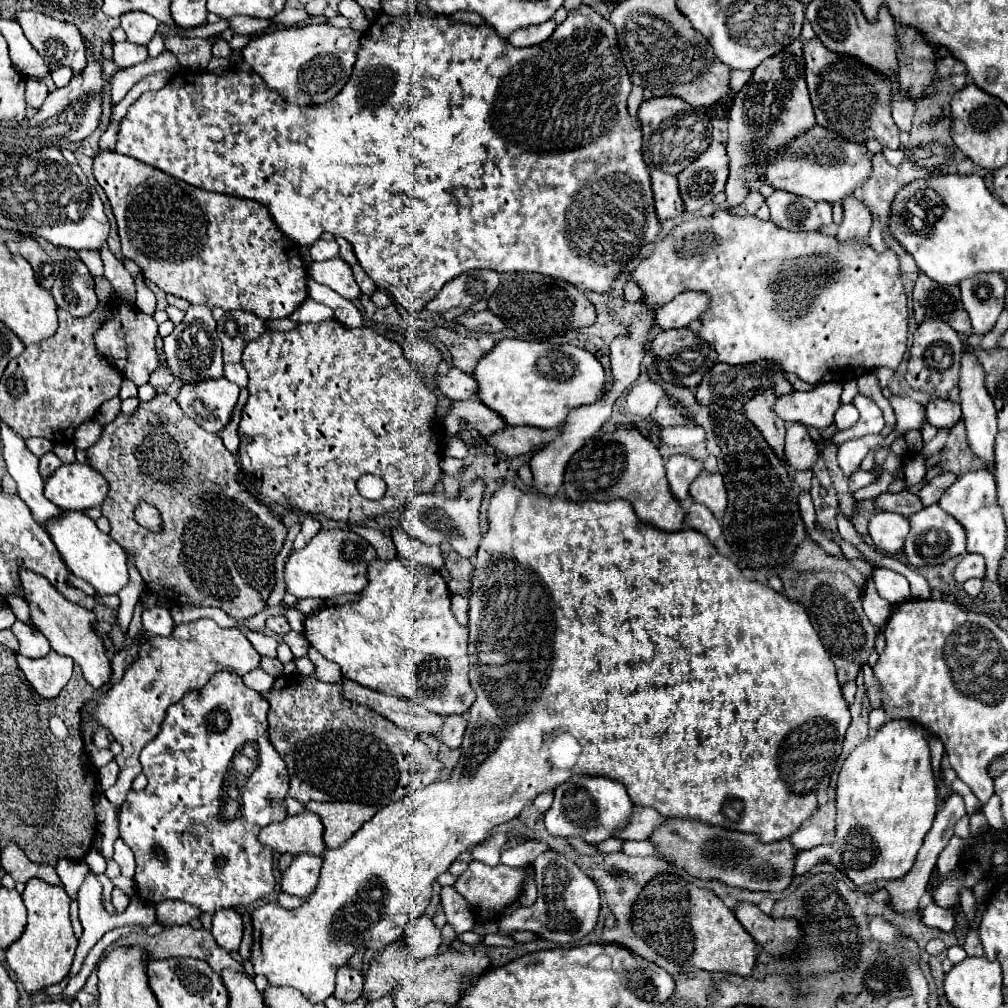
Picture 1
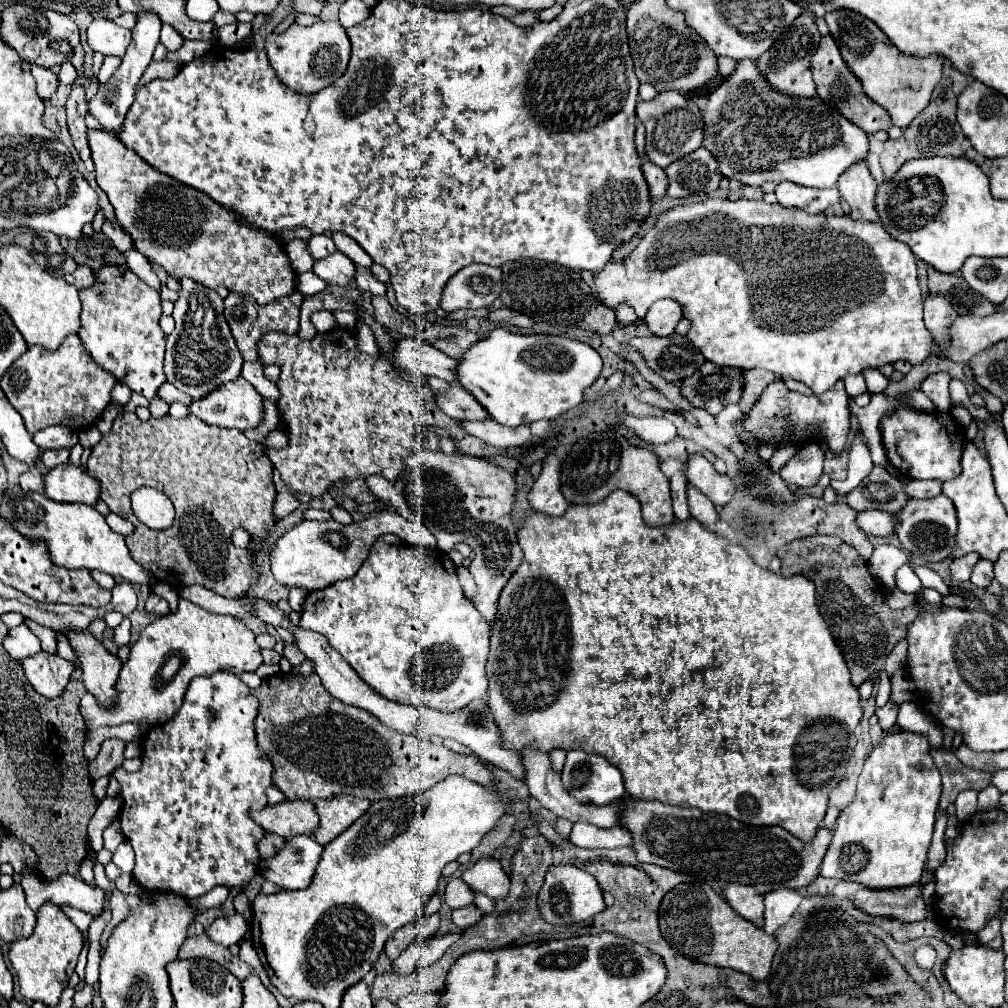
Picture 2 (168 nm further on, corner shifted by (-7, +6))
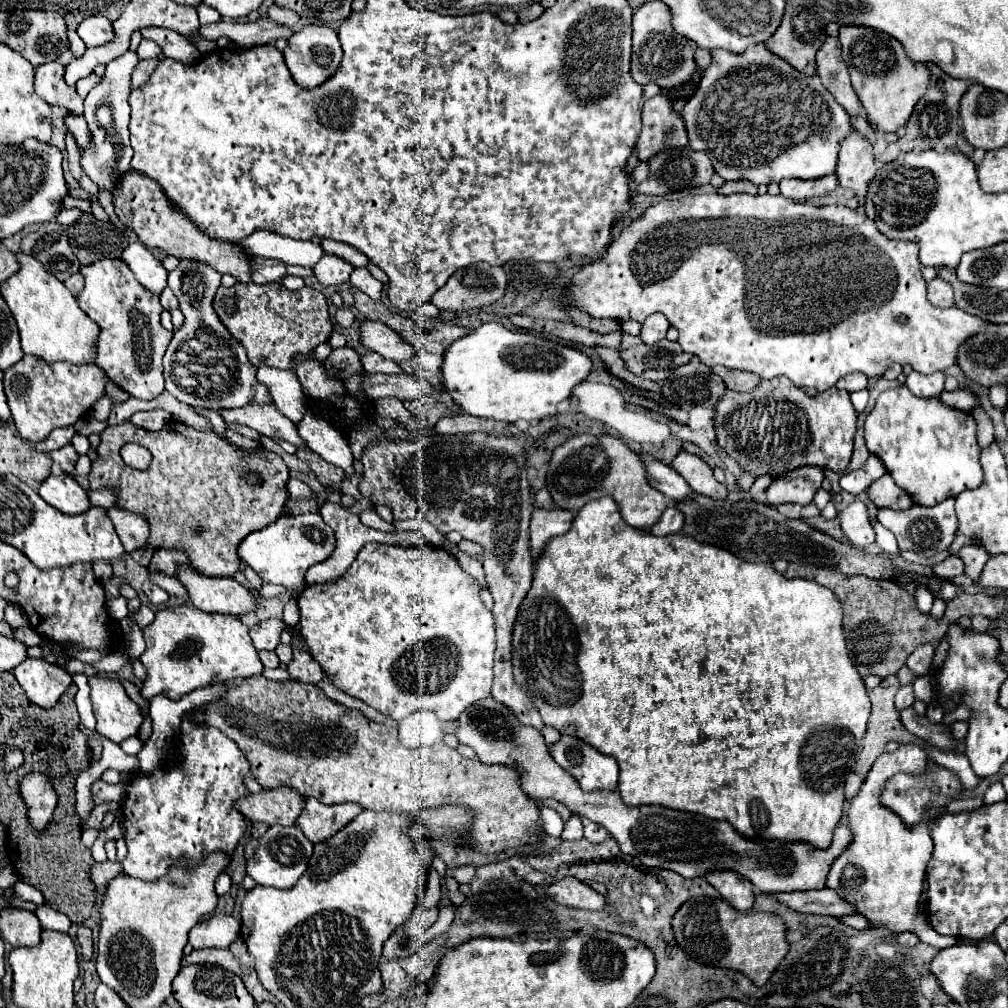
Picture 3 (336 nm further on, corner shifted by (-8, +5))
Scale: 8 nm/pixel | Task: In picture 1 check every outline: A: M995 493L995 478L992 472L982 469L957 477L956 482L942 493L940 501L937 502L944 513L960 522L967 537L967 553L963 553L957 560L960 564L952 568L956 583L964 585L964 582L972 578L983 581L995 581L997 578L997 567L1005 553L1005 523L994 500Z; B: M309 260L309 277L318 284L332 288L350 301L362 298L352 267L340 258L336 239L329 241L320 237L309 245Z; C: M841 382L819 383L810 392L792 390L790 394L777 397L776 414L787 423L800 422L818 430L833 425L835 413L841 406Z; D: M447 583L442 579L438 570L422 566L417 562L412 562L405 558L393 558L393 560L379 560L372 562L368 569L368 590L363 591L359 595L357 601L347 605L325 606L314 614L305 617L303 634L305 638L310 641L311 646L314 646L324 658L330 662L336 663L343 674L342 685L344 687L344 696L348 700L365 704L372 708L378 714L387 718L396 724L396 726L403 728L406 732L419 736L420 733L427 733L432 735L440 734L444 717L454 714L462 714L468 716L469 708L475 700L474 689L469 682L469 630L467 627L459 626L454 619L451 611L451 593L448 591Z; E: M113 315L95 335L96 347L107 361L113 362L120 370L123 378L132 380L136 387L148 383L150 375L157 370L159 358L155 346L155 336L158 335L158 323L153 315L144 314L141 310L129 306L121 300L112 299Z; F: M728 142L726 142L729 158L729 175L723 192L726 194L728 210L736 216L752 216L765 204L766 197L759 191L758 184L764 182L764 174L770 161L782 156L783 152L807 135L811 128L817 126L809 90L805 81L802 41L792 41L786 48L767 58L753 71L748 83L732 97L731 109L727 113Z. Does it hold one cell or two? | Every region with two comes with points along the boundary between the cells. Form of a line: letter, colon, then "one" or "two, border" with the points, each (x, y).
A: two, border (967, 553), (979, 553), (983, 557), (986, 567), (986, 580)
B: two, border (339, 255), (323, 261), (311, 261)
C: one
D: two, border (343, 679), (349, 678), (387, 695), (413, 701), (422, 705), (429, 712), (443, 717)
E: one
F: two, border (755, 187), (748, 192), (738, 205), (730, 210)

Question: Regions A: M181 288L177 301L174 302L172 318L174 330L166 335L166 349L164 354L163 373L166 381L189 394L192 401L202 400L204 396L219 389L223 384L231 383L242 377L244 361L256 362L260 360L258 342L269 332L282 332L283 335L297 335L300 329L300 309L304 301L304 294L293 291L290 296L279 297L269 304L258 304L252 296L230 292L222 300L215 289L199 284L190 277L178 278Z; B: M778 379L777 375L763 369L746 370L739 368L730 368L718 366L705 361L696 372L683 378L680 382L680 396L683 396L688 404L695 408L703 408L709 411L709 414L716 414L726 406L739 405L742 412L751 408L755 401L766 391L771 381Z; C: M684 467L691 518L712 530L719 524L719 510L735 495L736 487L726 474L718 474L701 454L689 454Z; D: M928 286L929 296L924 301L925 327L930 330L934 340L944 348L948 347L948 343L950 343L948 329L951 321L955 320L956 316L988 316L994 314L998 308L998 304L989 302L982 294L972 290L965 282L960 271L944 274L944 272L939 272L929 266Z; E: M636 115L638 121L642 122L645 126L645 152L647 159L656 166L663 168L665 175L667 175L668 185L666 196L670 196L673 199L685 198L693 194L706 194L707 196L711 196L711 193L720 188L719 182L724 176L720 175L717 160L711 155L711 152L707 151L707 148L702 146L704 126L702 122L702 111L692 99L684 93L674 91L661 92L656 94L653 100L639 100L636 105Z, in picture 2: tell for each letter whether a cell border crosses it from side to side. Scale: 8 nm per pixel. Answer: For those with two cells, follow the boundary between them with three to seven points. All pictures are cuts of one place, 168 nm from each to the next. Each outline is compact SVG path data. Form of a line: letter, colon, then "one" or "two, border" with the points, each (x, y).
A: two, border (224, 301), (224, 319), (244, 360)
B: two, border (743, 370), (741, 373), (742, 390), (737, 402), (738, 404)
C: two, border (688, 485), (696, 487), (718, 510)
D: two, border (929, 293), (940, 292), (953, 305), (958, 314)
E: two, border (701, 146), (673, 160), (664, 169)

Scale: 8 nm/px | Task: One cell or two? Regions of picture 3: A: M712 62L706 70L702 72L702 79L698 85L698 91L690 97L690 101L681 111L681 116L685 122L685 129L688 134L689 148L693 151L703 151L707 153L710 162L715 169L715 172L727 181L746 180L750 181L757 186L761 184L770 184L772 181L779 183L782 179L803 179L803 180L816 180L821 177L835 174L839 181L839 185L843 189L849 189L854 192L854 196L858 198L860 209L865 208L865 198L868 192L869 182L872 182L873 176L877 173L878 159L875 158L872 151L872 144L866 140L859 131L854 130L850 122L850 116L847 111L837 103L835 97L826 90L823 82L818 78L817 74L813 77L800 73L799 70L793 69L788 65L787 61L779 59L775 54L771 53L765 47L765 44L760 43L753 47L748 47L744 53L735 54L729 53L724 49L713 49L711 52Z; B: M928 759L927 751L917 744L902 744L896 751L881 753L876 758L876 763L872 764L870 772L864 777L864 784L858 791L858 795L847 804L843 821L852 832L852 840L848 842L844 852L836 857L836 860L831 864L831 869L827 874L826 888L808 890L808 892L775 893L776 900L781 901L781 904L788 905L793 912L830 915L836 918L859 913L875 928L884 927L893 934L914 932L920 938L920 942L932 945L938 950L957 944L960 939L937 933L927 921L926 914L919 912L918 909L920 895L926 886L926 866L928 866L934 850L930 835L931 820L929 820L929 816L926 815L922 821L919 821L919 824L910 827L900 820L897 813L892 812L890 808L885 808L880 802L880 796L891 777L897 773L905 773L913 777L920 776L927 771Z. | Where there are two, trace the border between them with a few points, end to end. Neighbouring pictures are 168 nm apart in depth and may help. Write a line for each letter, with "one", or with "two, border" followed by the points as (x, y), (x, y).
A: two, border (853, 131), (839, 144), (835, 173)
B: two, border (827, 886), (839, 893), (858, 912)

